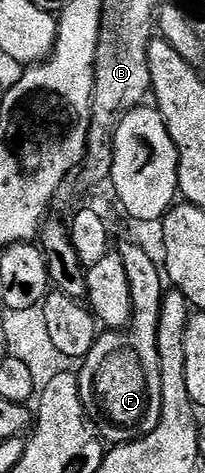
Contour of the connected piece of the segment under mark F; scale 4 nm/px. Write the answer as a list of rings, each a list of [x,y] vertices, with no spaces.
[[[124,243],[118,247],[132,294],[132,321],[126,329],[108,329],[97,338],[90,353],[82,360],[80,396],[97,431],[109,444],[131,443],[149,435],[162,413],[162,381],[158,369],[156,330],[160,306],[166,294],[166,279],[161,268],[144,247]]]

